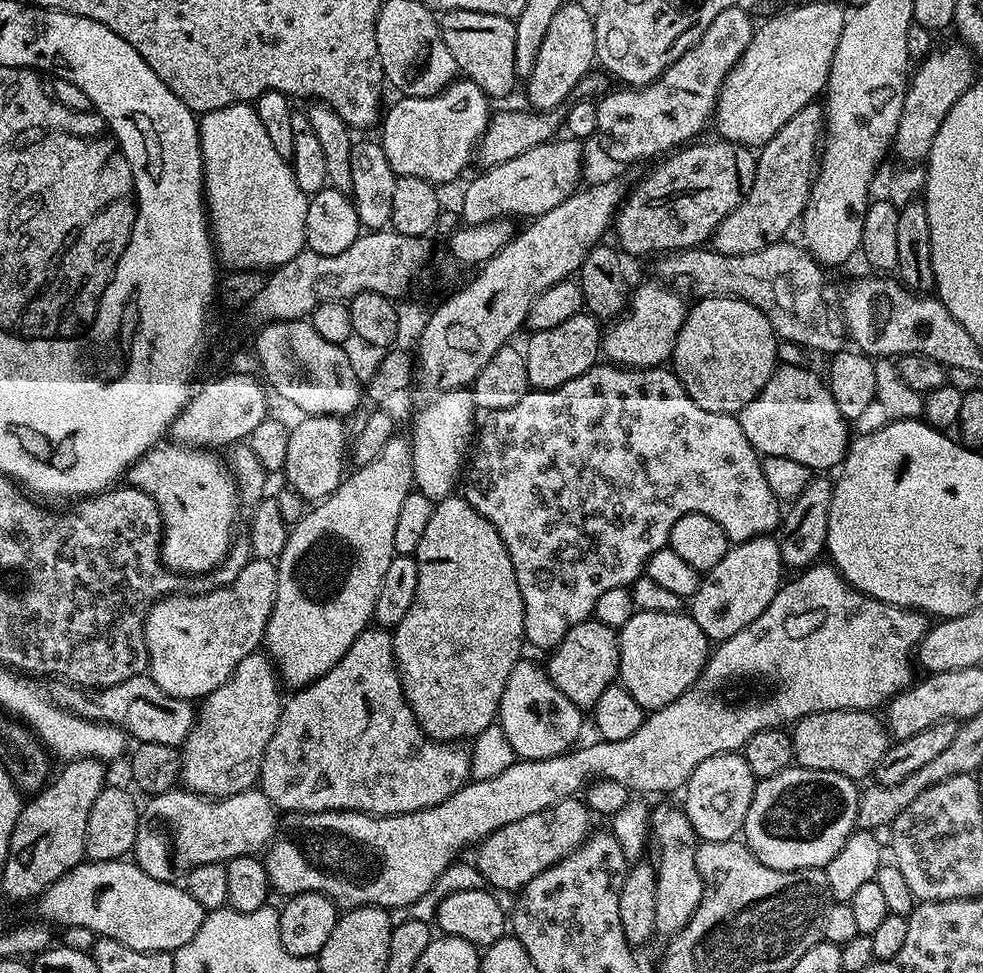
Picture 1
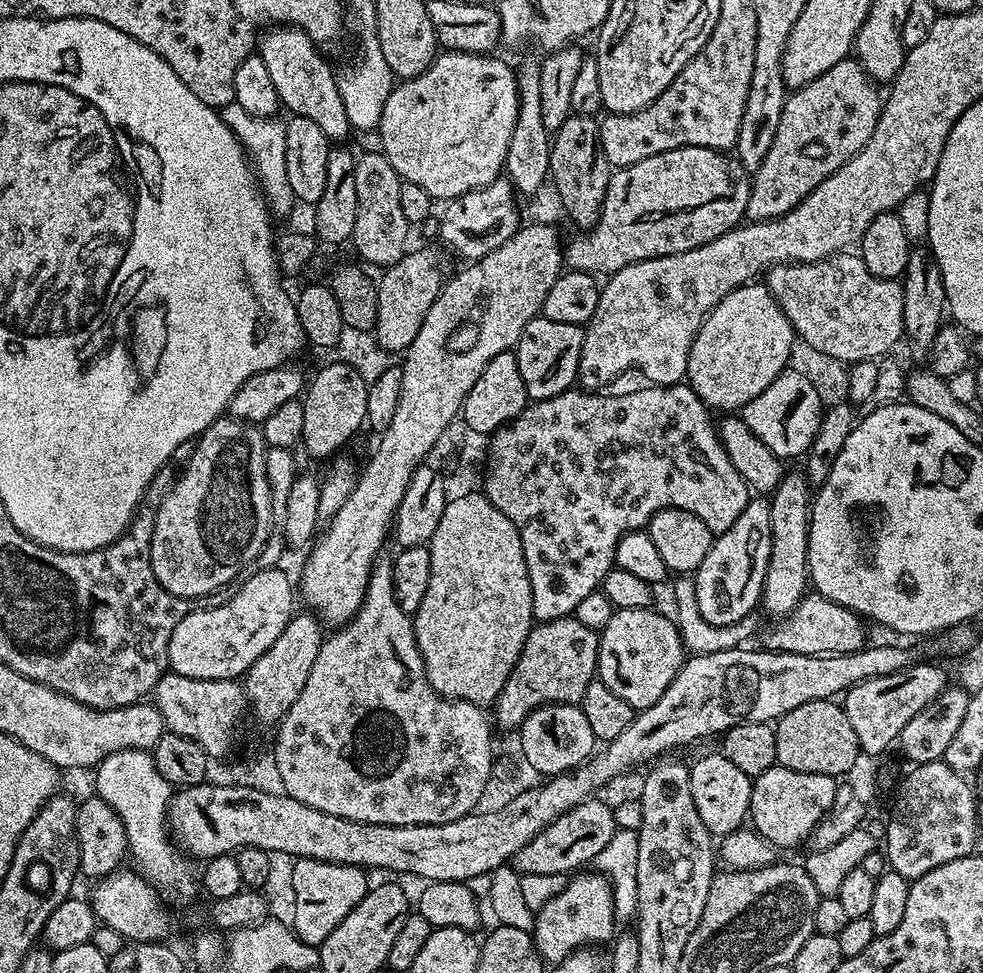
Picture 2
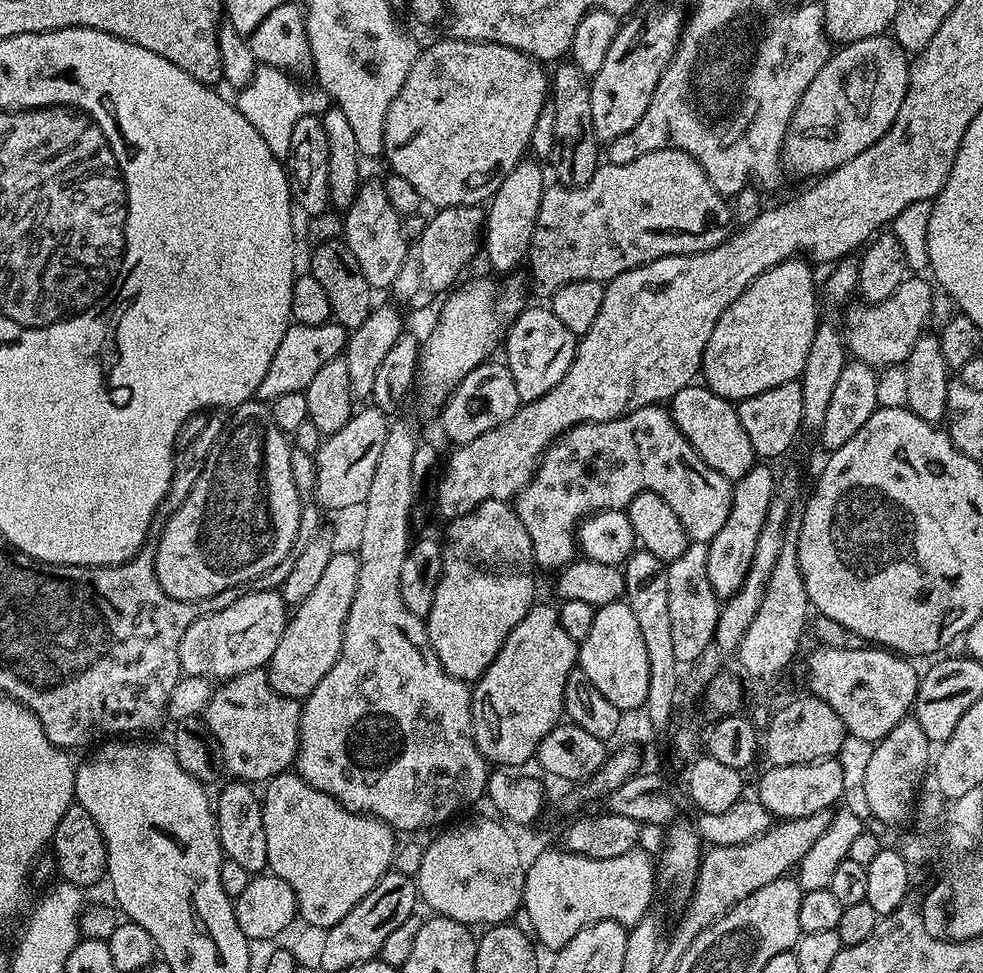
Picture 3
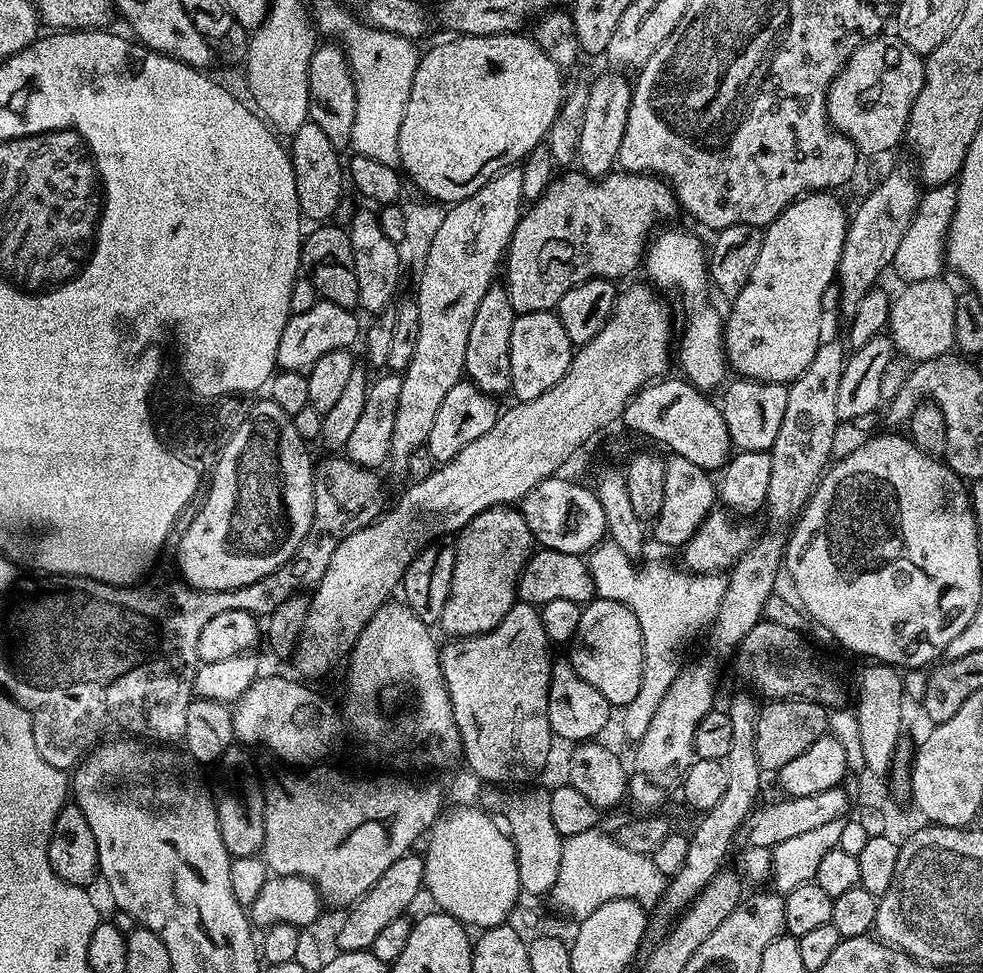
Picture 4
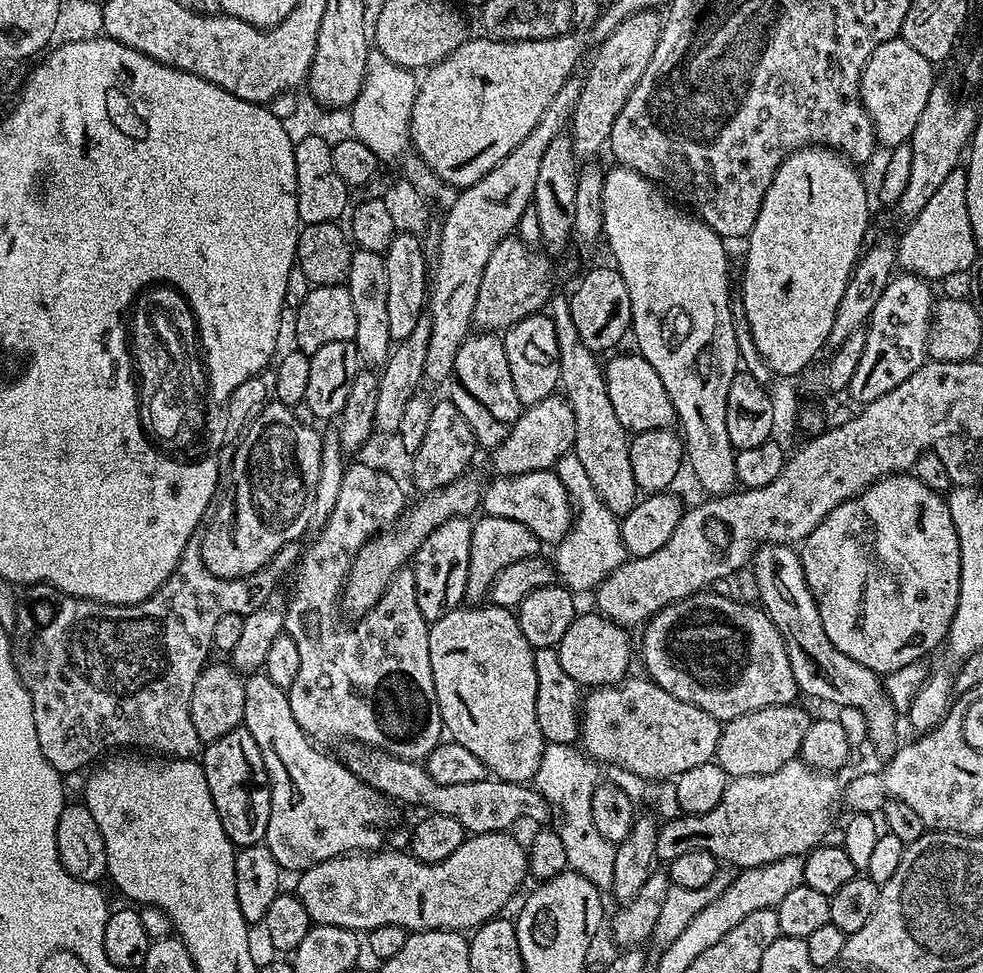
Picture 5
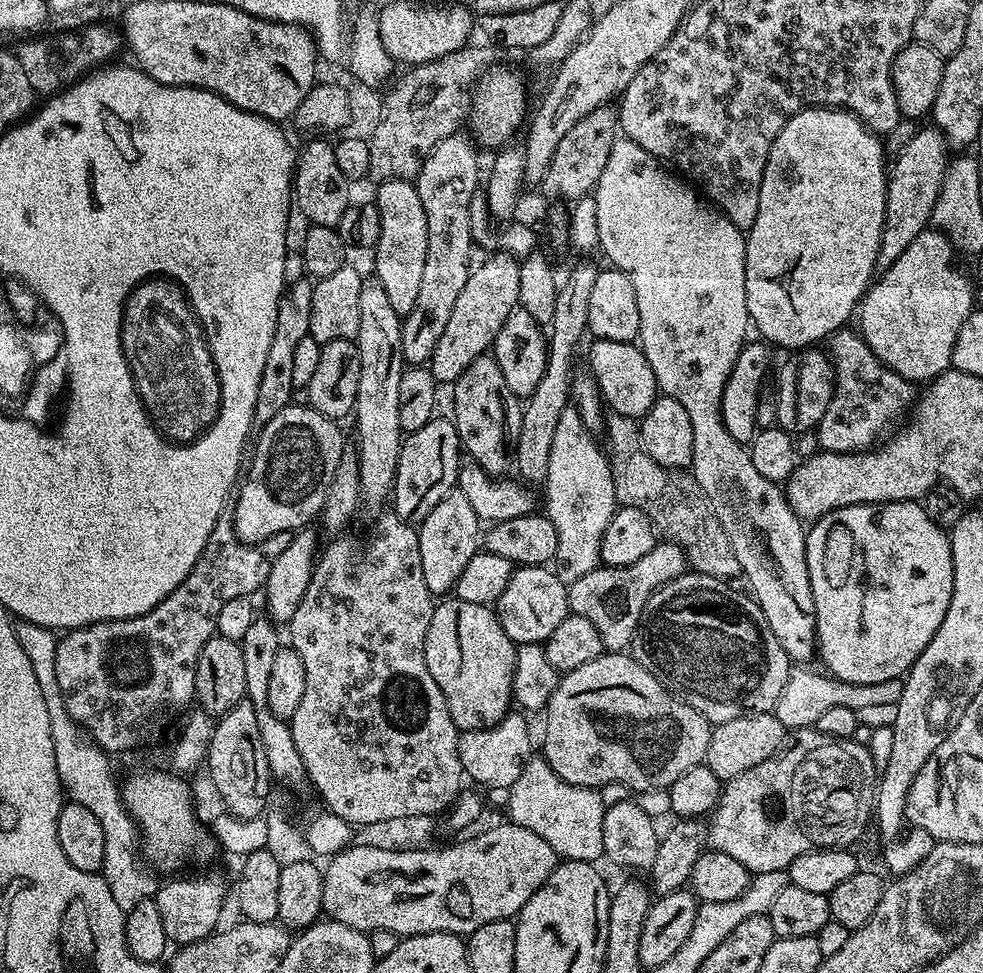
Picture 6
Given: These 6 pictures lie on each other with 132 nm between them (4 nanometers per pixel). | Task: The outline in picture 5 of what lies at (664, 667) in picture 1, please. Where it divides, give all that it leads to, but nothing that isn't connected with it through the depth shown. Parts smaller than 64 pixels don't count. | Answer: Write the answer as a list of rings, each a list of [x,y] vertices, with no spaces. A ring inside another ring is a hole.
[[[589,610],[588,613],[577,615],[574,622],[570,622],[570,630],[562,634],[562,642],[558,645],[562,670],[574,678],[574,682],[581,686],[607,686],[618,684],[629,675],[628,667],[632,664],[632,644],[628,641],[629,633],[613,620]]]

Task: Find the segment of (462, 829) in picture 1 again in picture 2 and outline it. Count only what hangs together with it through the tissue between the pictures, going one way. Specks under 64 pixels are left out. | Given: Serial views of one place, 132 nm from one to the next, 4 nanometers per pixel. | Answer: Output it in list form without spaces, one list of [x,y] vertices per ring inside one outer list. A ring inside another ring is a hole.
[[[819,594],[805,595],[789,616],[777,619],[776,624],[764,636],[763,647],[769,652],[793,652],[807,656],[835,656],[838,652],[857,652],[865,647],[865,621],[846,606],[830,602]]]

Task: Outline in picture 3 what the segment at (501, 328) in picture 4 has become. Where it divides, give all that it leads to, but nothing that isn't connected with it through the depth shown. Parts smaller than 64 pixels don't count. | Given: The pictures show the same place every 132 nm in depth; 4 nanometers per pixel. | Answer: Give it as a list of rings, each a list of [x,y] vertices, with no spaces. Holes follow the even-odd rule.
[[[525,158],[502,178],[502,186],[486,204],[482,252],[488,255],[488,264],[499,274],[512,274],[525,263],[530,238],[534,234],[534,222],[538,218],[538,206],[542,206],[542,194],[546,187],[544,168],[539,159]]]

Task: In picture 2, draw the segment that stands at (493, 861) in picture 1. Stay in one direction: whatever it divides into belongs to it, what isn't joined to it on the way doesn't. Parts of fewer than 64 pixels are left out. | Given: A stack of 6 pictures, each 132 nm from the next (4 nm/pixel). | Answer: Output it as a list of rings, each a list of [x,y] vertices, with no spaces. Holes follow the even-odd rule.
[[[600,798],[583,800],[560,818],[554,818],[514,857],[514,867],[521,874],[554,874],[567,877],[585,866],[591,865],[602,850],[606,850],[610,838],[614,838],[617,826],[612,813],[613,805],[603,804]]]

